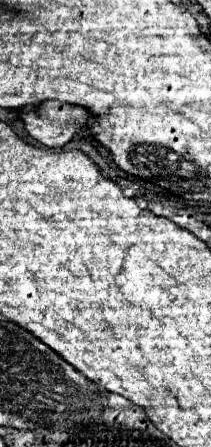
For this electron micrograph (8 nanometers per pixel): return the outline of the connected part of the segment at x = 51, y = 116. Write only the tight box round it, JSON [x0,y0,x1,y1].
[22,101,94,149]

